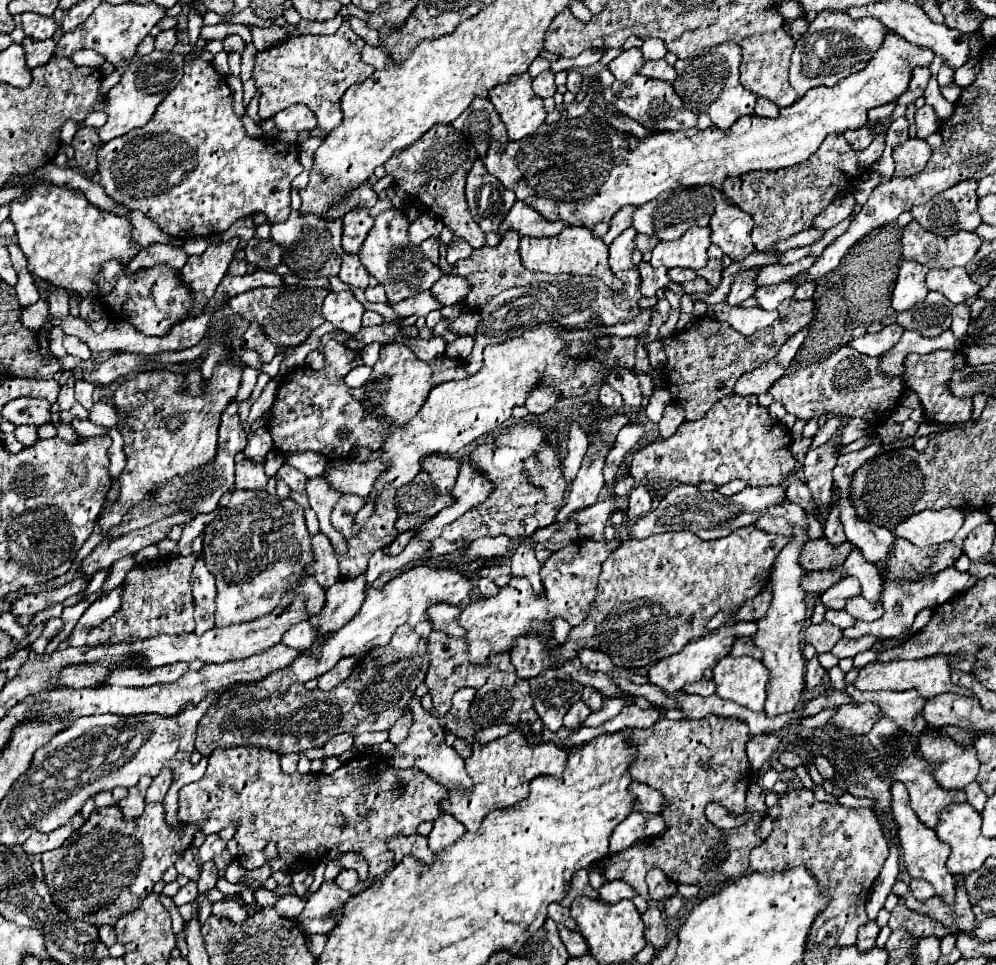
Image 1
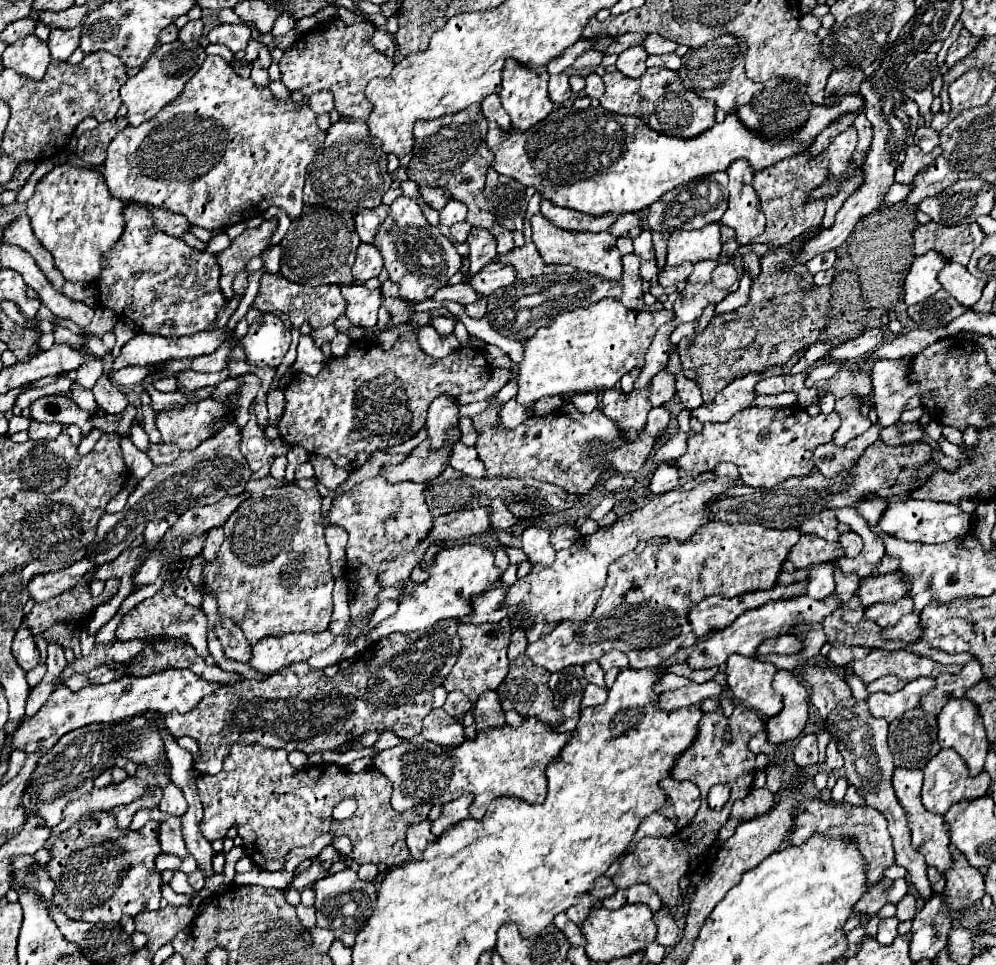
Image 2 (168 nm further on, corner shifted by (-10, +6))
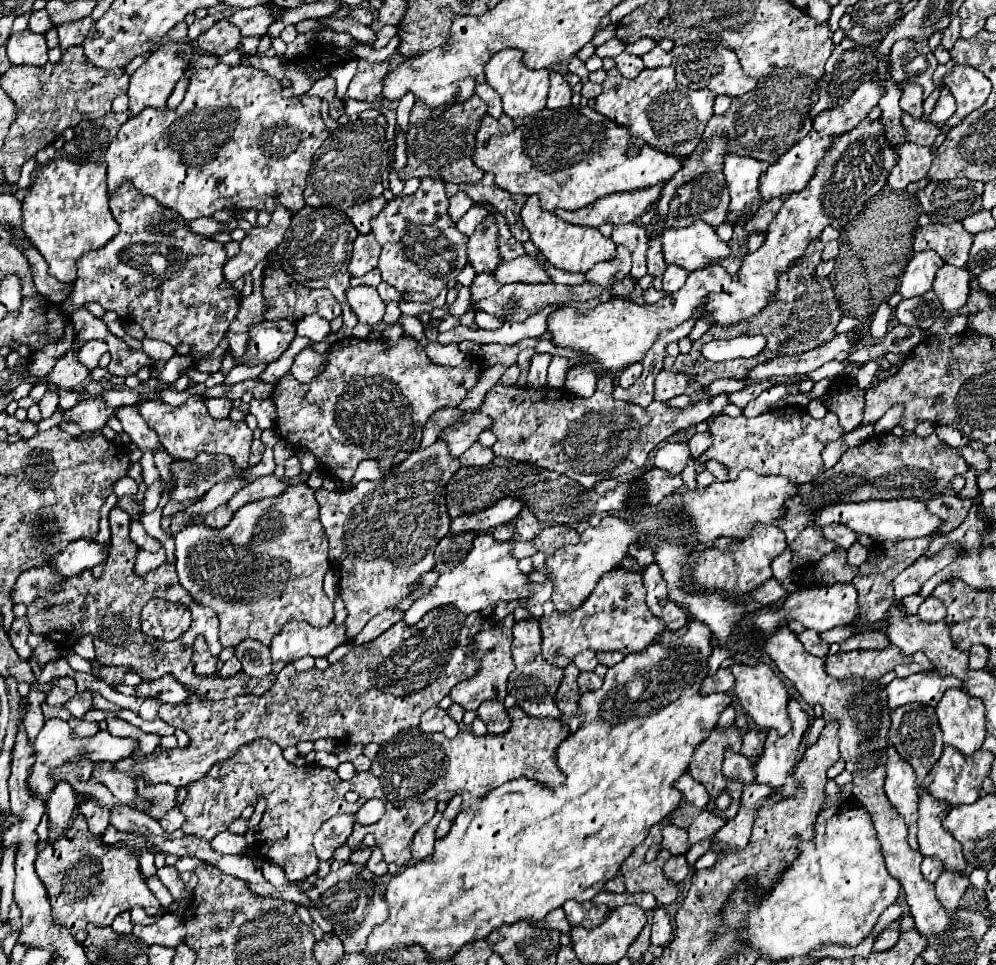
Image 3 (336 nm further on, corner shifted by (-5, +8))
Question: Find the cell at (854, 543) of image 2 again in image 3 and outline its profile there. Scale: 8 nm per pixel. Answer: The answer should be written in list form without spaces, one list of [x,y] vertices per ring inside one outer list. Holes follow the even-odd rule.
[[[858,542],[858,544],[852,544],[852,548],[848,548],[846,554],[848,554],[848,564],[860,566],[868,558],[868,548]]]

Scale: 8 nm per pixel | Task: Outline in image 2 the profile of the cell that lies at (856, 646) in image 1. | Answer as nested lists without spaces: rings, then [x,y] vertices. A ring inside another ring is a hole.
[[[911,610],[909,614],[905,614],[897,626],[893,628],[883,628],[883,634],[887,638],[901,638],[903,642],[909,640],[917,640],[923,634],[923,626],[921,626],[921,612]]]

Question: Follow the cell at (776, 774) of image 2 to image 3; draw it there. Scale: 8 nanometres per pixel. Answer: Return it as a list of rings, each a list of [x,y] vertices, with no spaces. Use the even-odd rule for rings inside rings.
[[[794,698],[788,702],[788,718],[792,722],[790,732],[786,736],[778,736],[776,732],[768,730],[764,754],[756,762],[756,782],[776,788],[776,792],[784,798],[796,790],[796,782],[790,778],[790,772],[800,760],[798,744],[808,728],[808,714]]]

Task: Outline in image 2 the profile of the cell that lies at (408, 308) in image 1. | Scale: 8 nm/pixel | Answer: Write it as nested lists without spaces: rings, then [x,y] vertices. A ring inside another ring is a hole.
[[[467,280],[459,282],[459,284],[455,284],[455,286],[445,286],[445,288],[441,288],[441,290],[433,296],[433,300],[437,300],[437,302],[441,302],[441,300],[453,300],[453,302],[459,302],[459,304],[463,304],[463,306],[473,304],[473,302],[477,302],[479,298],[481,298],[481,296],[475,292],[475,288],[473,288]]]

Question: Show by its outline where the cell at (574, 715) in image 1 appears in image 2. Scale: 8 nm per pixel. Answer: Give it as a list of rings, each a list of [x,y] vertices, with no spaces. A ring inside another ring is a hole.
[[[589,684],[583,694],[583,706],[599,706],[607,700],[607,688],[599,688],[595,684]]]

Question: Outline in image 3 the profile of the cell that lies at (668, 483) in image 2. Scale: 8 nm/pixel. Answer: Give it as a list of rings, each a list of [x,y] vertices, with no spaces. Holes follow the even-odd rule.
[[[666,444],[656,452],[654,468],[666,470],[670,476],[676,476],[682,472],[688,458],[690,458],[688,444]]]

